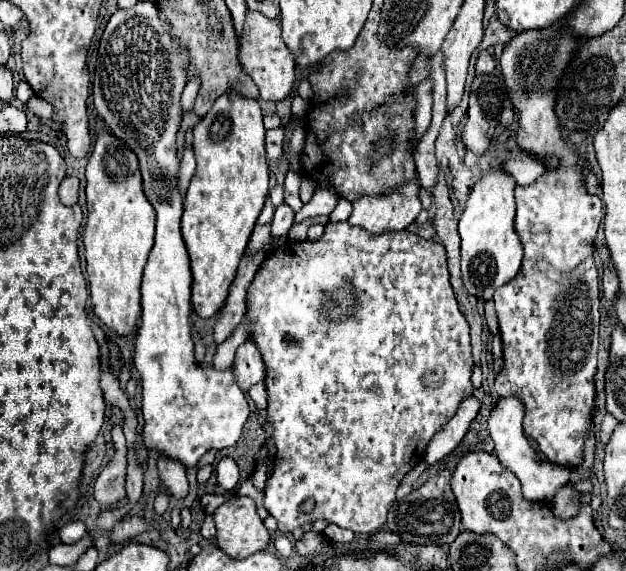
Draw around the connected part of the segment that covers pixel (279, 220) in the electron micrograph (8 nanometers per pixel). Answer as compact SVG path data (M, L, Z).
M282 203L276 207L276 213L274 213L274 219L272 219L272 231L270 231L270 237L280 237L280 235L286 235L288 229L292 227L294 223L294 211Z

